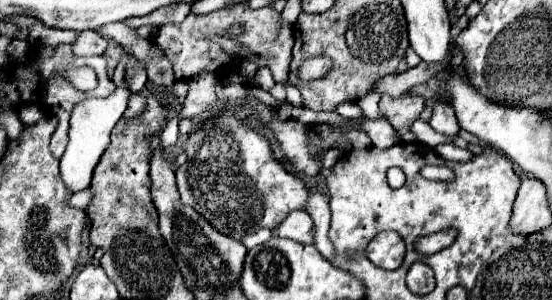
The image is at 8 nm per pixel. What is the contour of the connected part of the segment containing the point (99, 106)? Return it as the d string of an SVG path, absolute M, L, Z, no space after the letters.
M124 86L124 88L116 88L114 94L108 98L86 98L84 102L78 102L74 106L72 116L70 116L70 132L68 132L70 142L66 146L66 152L60 158L60 174L62 174L62 180L68 186L68 190L78 192L78 190L84 190L86 186L90 186L94 166L98 164L100 156L104 154L104 150L110 144L110 132L126 110L128 94L130 94L130 90L128 90L128 86Z

